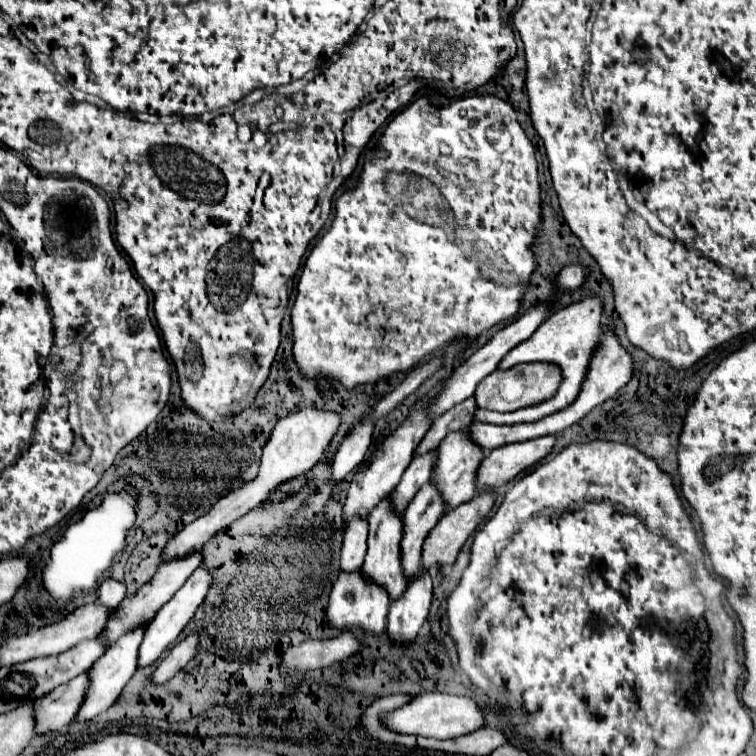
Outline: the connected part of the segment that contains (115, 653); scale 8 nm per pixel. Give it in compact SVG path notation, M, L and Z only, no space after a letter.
M148 621L140 623L138 627L134 627L132 631L124 633L102 657L100 661L96 661L96 665L88 671L90 673L90 685L86 689L86 701L78 713L78 719L84 721L84 719L92 719L96 717L98 713L106 711L120 695L120 691L124 689L124 685L130 681L130 677L134 675L136 667L138 667L138 647L142 643L142 637L144 637L144 629L146 629Z

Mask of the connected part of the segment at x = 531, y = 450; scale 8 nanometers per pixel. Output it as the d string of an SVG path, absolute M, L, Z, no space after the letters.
M546 435L530 441L510 443L502 445L498 449L492 449L490 455L482 461L478 475L476 475L476 487L478 491L490 489L496 491L510 479L514 479L518 473L526 471L534 463L548 457L556 445L556 435Z

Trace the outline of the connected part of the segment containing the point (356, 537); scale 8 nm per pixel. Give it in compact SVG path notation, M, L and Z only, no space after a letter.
M354 515L344 533L342 547L342 569L358 569L364 563L366 555L366 537L368 537L368 521L364 517Z

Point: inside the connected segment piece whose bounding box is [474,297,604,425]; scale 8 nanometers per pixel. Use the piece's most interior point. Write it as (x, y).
(567, 339)

